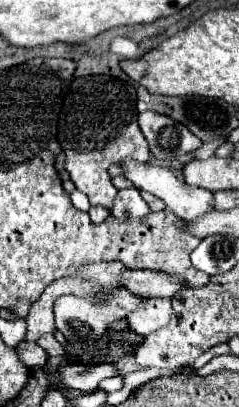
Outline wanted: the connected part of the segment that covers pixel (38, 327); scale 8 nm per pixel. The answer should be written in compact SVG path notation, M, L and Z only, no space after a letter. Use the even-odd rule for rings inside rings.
M36 300L28 312L26 324L28 324L28 332L26 332L26 340L34 342L38 336L42 334L52 334L54 328L54 314L52 314L52 304L54 300Z

